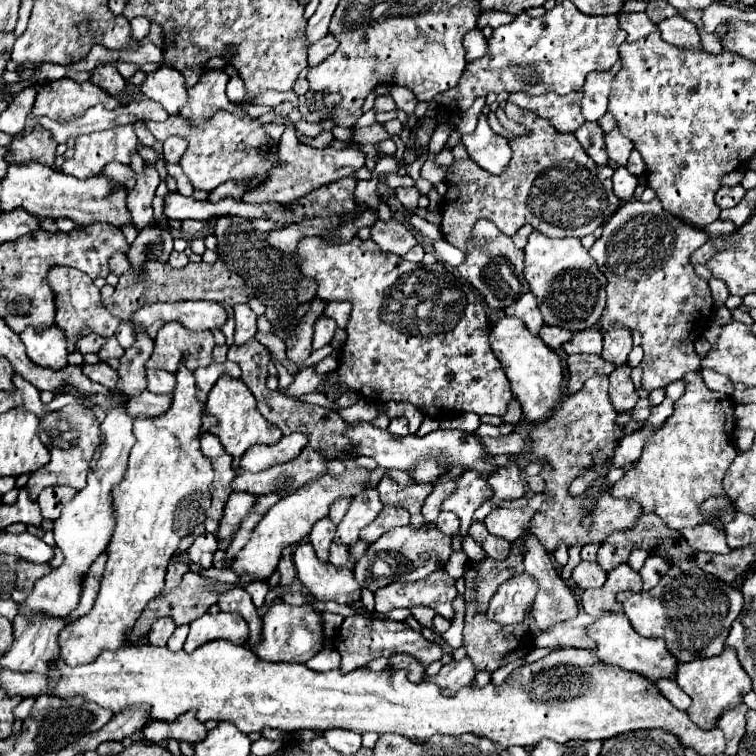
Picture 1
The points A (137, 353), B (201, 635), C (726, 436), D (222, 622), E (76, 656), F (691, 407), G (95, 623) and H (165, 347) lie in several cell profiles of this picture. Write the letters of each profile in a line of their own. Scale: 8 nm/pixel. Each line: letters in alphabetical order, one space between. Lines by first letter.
A
B D
C F
E G
H

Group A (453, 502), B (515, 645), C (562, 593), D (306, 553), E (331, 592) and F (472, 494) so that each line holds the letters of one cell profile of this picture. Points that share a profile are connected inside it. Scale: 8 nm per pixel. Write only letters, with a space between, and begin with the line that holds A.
A F
B
C
D E

